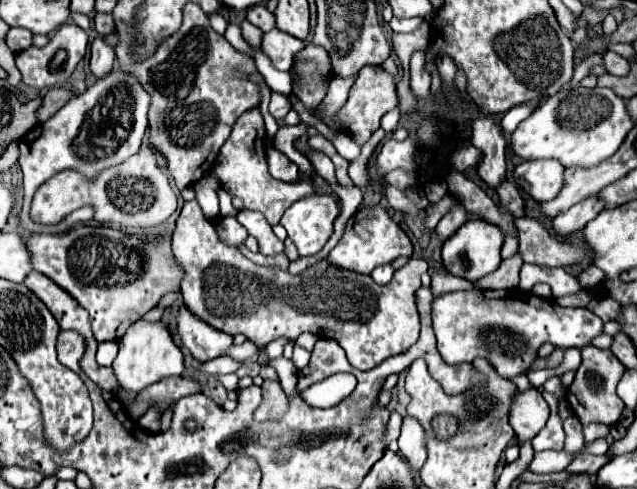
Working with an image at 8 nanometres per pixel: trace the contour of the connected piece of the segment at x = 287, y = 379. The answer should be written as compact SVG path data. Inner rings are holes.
M266 347L259 349L259 358L257 362L260 365L269 365L274 367L278 374L280 385L287 397L295 395L298 371L296 370L292 360L286 359L283 356L276 359L268 359L265 355L265 349Z

